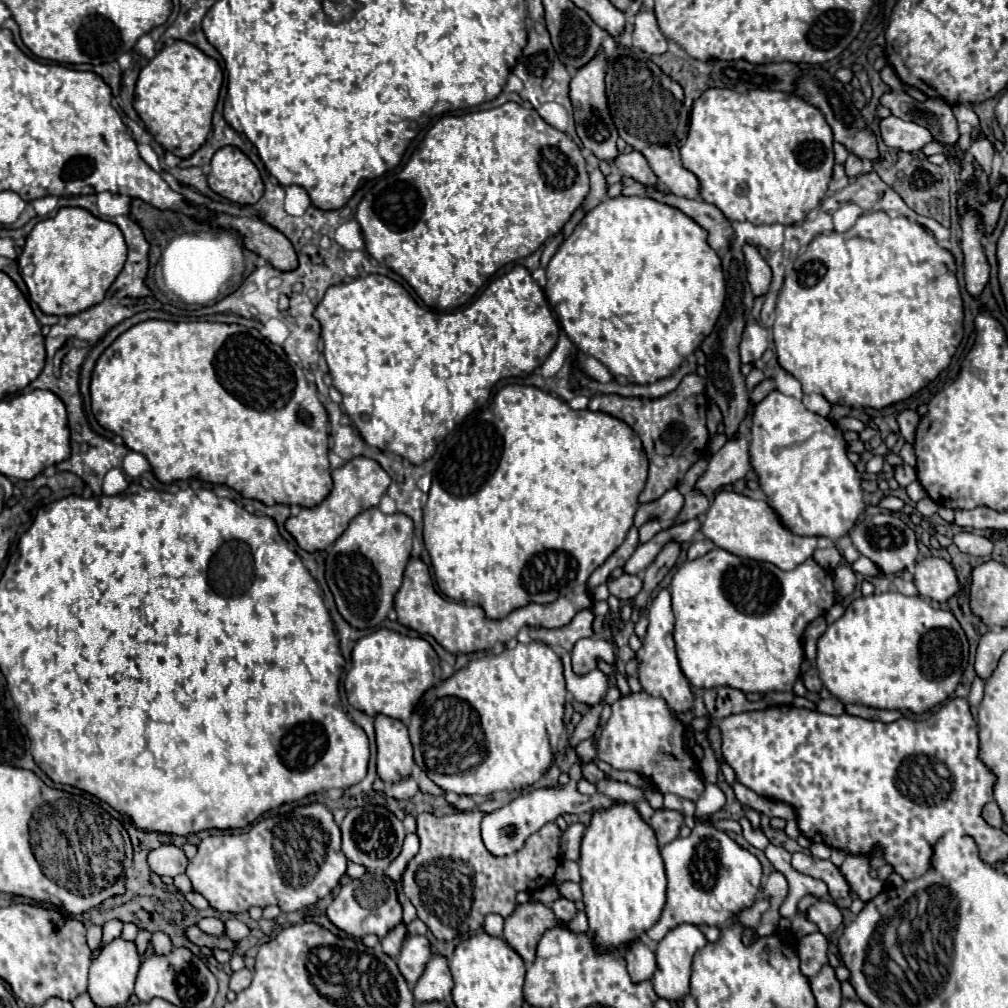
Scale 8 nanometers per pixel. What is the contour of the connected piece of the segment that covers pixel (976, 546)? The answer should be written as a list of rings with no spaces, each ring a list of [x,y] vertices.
[[[960,532],[954,536],[954,544],[964,552],[964,554],[970,554],[970,556],[980,556],[980,558],[986,558],[992,554],[994,550],[994,544],[990,538],[986,536],[978,536],[978,534],[972,534],[972,532]]]

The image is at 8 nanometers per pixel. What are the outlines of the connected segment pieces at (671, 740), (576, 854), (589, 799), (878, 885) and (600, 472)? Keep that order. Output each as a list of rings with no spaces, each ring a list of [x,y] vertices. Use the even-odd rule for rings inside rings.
[[[646,692],[620,696],[612,704],[612,714],[596,740],[598,758],[612,764],[616,770],[632,770],[648,778],[662,794],[672,792],[696,802],[704,792],[704,780],[698,772],[694,754],[684,744],[684,730],[684,724],[662,698],[654,698]]]
[[[576,822],[576,824],[570,824],[564,832],[562,832],[562,838],[560,838],[560,852],[562,852],[562,858],[566,860],[578,860],[580,858],[580,842],[582,842],[582,834],[584,834],[586,826]]]
[[[570,782],[566,786],[554,786],[554,788],[542,788],[542,790],[536,790],[532,794],[524,794],[520,798],[514,800],[514,852],[522,848],[524,840],[534,834],[538,828],[542,828],[546,822],[552,822],[556,820],[556,816],[560,814],[566,814],[566,812],[572,812],[572,814],[582,814],[582,812],[596,812],[596,810],[608,810],[612,808],[614,804],[618,804],[616,800],[604,796],[604,794],[594,794],[594,796],[582,796],[578,794],[576,790],[576,784]]]
[[[848,854],[844,864],[840,866],[840,870],[846,876],[846,880],[850,882],[854,894],[864,902],[872,900],[884,888],[884,884],[880,880],[872,880],[868,874],[870,858],[872,858],[870,854]]]
[[[504,386],[490,406],[464,418],[452,434],[444,440],[444,454],[440,468],[432,474],[432,486],[423,508],[423,538],[432,558],[432,568],[436,584],[442,594],[456,602],[474,602],[484,608],[488,618],[504,618],[512,610],[526,606],[530,602],[550,604],[560,596],[570,596],[578,586],[584,586],[590,574],[606,562],[606,558],[624,542],[628,530],[632,528],[634,514],[638,508],[638,494],[644,490],[648,476],[648,458],[640,438],[634,430],[616,416],[592,410],[572,410],[560,398],[538,390],[536,386]]]

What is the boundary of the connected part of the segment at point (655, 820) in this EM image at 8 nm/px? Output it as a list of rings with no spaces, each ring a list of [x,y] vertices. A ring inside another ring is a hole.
[[[656,810],[652,814],[652,818],[648,820],[648,824],[652,826],[652,830],[658,838],[660,848],[666,846],[668,842],[672,842],[678,836],[678,830],[680,830],[682,822],[684,822],[684,818],[676,810]]]

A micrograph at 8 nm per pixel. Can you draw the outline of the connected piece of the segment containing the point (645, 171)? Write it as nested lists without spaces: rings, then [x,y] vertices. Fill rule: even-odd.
[[[632,150],[628,154],[618,154],[612,160],[612,164],[622,172],[622,176],[634,178],[636,182],[642,182],[642,184],[656,184],[658,182],[656,174],[648,166],[648,160],[638,150]]]

